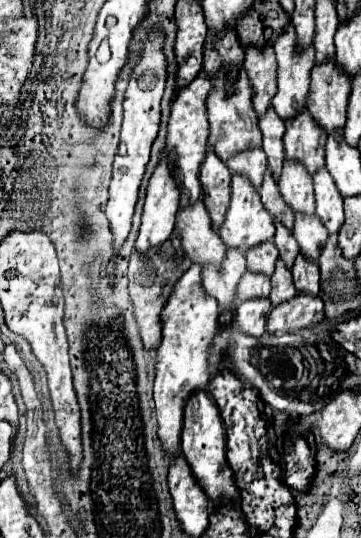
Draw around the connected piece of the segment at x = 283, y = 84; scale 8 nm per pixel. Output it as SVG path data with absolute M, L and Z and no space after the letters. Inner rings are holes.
M288 23L282 37L274 43L278 59L278 93L274 95L272 105L282 119L294 117L306 107L310 71L314 67L314 47L310 45L304 51L298 51L296 47L296 31L294 25Z

